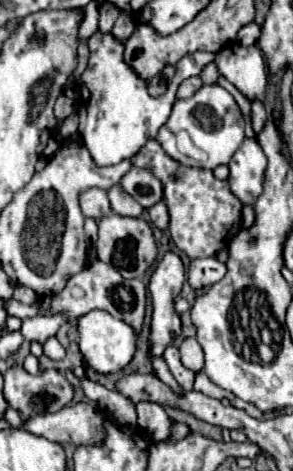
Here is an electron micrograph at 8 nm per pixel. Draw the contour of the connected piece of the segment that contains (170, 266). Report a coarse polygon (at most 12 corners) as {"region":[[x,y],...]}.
{"region":[[166,253],[148,285],[154,307],[150,361],[170,379],[164,351],[182,333],[174,297],[184,267]]}

